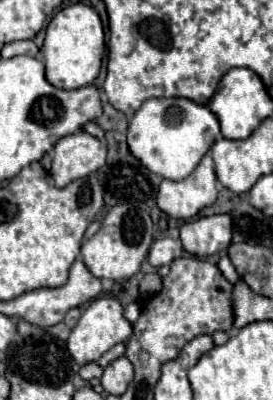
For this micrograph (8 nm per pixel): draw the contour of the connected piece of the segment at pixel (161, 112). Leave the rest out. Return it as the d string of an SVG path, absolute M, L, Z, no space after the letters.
M149 99L141 105L127 129L131 153L149 169L165 179L185 179L213 145L219 133L219 121L207 105L191 99Z

